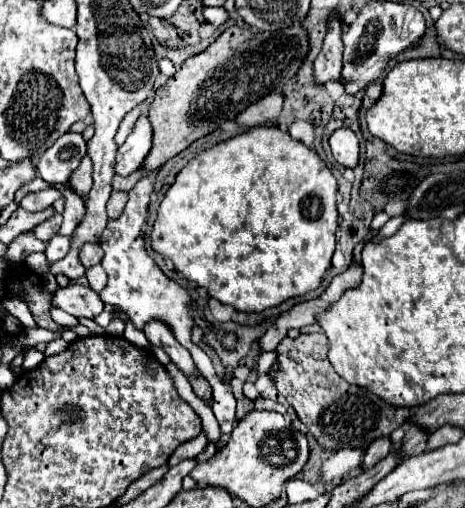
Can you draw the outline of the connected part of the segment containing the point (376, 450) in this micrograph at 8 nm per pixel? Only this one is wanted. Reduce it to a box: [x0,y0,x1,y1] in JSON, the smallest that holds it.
[363,436,391,468]

